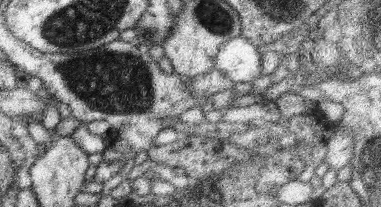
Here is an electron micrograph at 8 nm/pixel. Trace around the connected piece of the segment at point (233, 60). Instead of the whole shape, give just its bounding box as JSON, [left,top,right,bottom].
[215,35,261,83]

